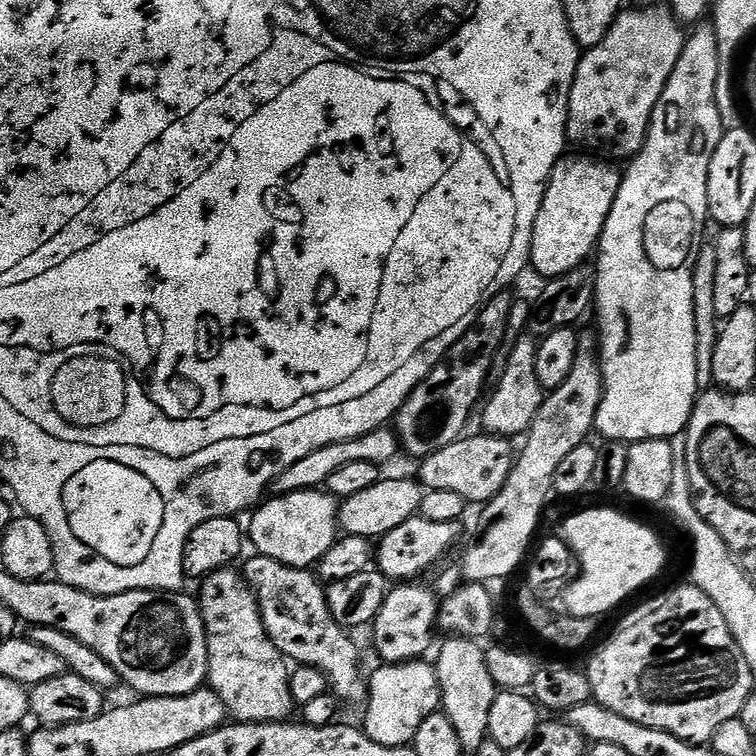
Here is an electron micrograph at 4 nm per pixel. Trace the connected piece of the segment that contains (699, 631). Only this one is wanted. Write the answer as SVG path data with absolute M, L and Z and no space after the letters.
M691 582L626 613L609 634L608 641L589 658L586 671L595 703L614 710L614 714L622 714L622 718L630 718L630 722L666 730L691 744L707 745L714 738L714 730L718 730L722 722L737 719L746 698L754 695L754 674L750 666L746 666L738 642L734 642L726 618L722 618L718 606Z

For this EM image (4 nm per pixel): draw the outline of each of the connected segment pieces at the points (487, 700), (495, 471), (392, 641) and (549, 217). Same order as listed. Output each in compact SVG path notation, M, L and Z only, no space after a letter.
M448 638L445 641L434 659L440 683L440 708L458 733L461 753L474 754L488 735L490 706L494 706L498 689L494 678L490 678L490 670L486 670L485 649L477 641L463 638Z
M465 435L450 446L442 446L438 454L430 454L419 461L418 480L427 490L450 490L453 494L462 494L469 505L483 506L500 493L502 486L512 473L514 448L502 436Z
M404 582L389 589L382 610L372 623L374 649L383 663L408 663L425 657L436 635L439 619L439 597L412 582Z
M566 154L555 164L531 234L529 265L547 280L581 267L587 261L585 259L591 257L609 216L610 207L613 206L614 198L617 196L617 190L620 188L621 173L616 172L611 163L590 154L576 155L580 156Z

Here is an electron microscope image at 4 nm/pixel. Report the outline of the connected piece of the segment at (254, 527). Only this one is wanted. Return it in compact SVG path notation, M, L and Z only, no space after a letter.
M324 490L273 496L265 499L251 516L252 525L246 528L251 547L253 544L259 555L291 568L311 569L319 565L338 539L338 504Z

